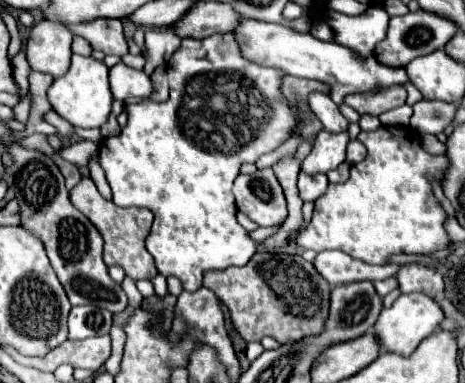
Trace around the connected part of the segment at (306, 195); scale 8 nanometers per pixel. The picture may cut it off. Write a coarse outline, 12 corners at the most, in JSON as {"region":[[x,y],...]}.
{"region":[[298,174],[304,202],[314,202],[328,188],[326,174]]}

